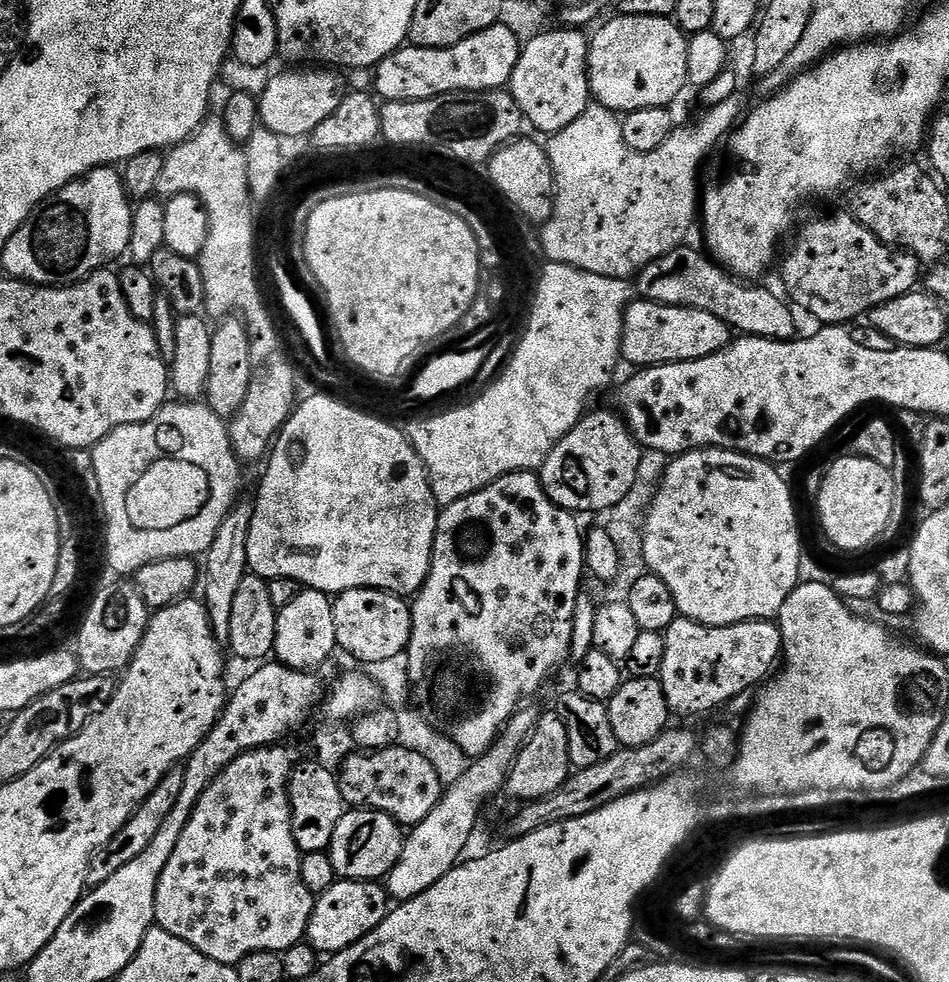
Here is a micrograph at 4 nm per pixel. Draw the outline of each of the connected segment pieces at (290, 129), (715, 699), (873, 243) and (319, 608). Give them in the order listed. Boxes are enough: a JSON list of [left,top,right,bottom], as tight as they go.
[[259,68,348,138],[658,618,784,717],[779,210,922,325],[274,588,337,672]]

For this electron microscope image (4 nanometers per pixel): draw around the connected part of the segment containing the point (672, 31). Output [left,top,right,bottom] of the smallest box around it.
[588,14,689,114]

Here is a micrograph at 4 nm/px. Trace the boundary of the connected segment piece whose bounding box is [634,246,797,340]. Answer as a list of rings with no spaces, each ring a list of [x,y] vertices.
[[[688,247],[670,250],[670,254],[662,254],[662,258],[647,264],[635,277],[635,291],[643,299],[652,300],[655,304],[706,310],[706,314],[722,318],[729,328],[746,336],[791,340],[797,335],[796,324],[792,321],[793,309],[783,295],[775,296],[770,289],[759,288],[759,283],[732,275],[723,264],[716,263],[711,255]]]

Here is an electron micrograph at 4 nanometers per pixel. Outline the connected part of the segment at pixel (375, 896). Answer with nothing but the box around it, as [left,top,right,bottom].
[307,879,390,954]

